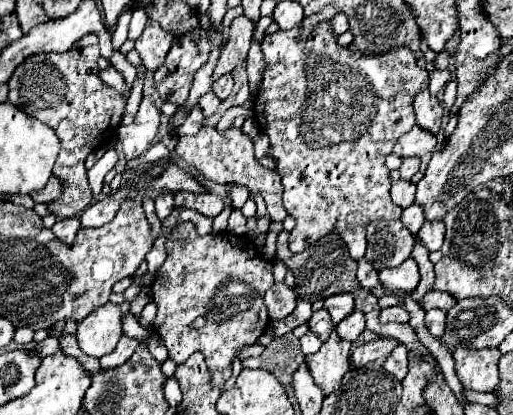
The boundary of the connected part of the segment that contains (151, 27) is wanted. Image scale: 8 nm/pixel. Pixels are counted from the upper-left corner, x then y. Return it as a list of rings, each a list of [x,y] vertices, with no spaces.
[[[148,20],[144,32],[136,40],[134,48],[140,52],[140,58],[142,58],[144,66],[150,72],[154,72],[154,70],[158,70],[158,66],[162,66],[168,50],[178,40],[178,36],[180,34],[170,34],[168,30],[162,30],[162,26],[158,22]]]

